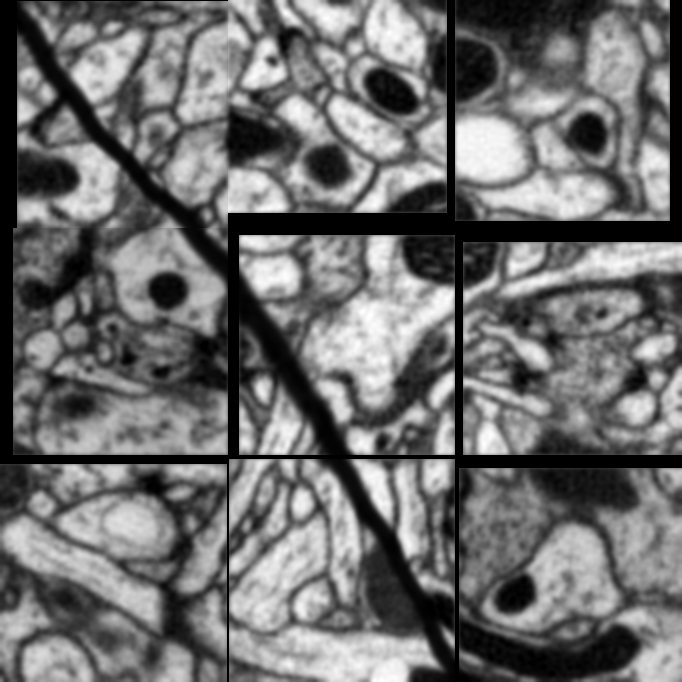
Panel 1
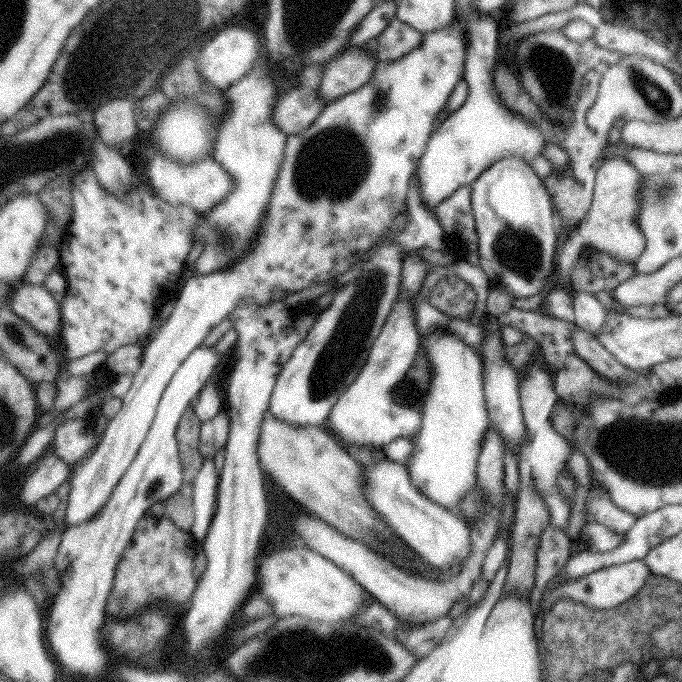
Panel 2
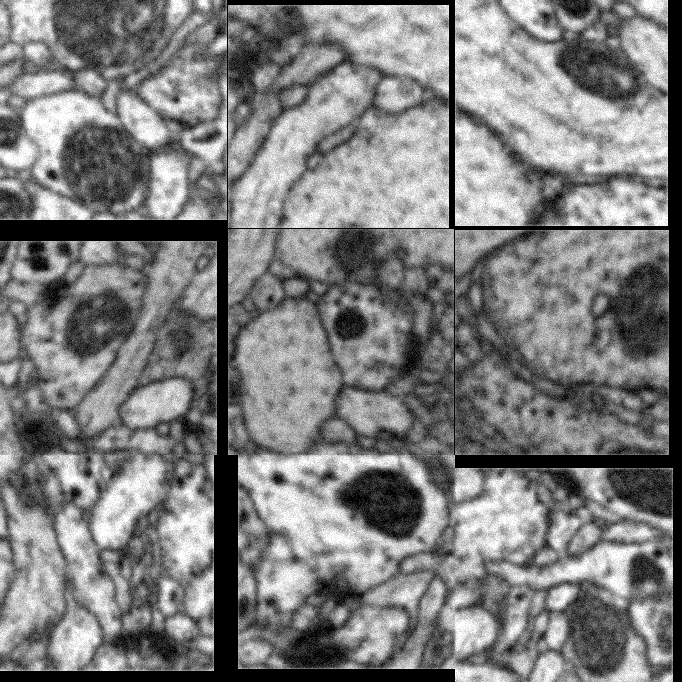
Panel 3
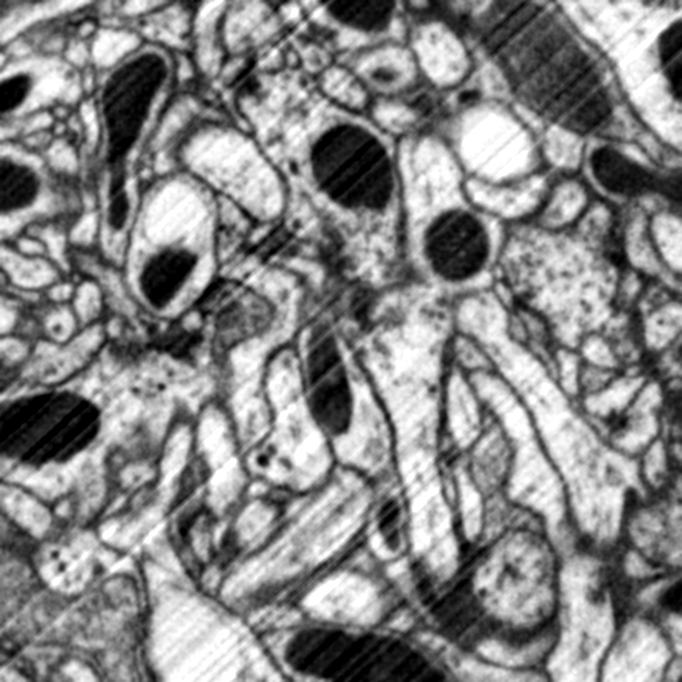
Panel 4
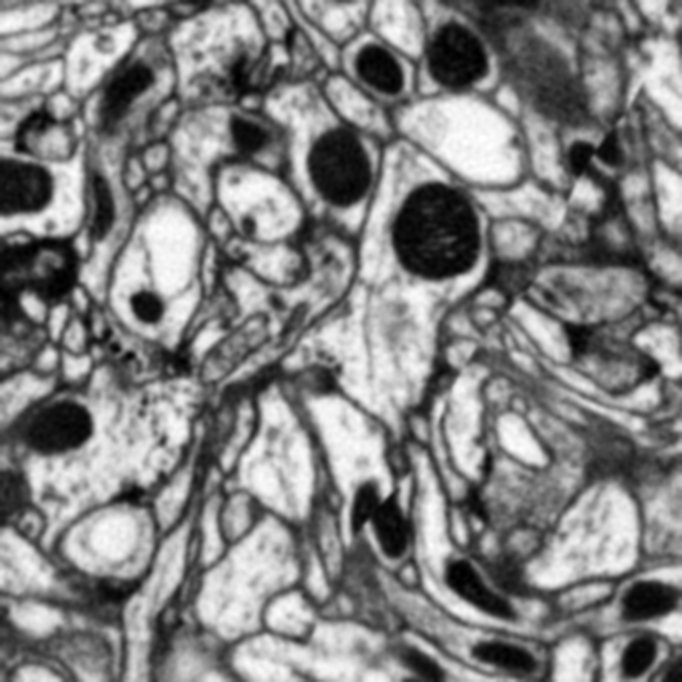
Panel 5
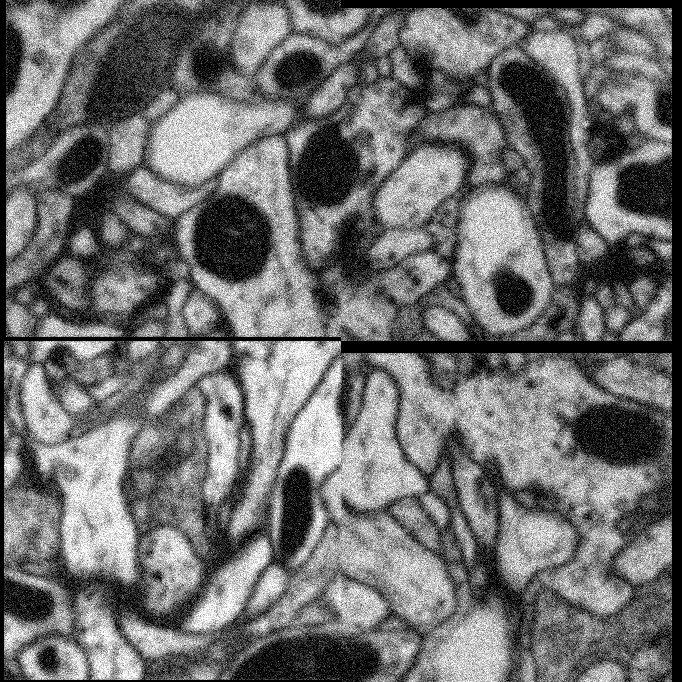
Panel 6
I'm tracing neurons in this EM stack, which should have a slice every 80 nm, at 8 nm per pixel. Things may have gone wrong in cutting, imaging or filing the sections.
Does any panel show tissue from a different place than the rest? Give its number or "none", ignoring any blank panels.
3

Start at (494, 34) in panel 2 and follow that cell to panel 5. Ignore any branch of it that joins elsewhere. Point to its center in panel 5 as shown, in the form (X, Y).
(260, 208)

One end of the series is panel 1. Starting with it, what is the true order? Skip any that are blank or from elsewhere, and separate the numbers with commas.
1, 5, 6, 4, 2

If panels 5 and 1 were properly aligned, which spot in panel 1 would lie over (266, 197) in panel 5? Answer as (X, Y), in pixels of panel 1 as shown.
(238, 184)

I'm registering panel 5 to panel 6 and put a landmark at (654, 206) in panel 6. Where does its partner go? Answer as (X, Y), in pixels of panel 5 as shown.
(6, 209)

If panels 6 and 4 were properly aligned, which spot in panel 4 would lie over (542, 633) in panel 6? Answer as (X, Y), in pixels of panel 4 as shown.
(128, 621)

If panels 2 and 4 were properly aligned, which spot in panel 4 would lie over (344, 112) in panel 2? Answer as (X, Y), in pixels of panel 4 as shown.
(337, 116)

